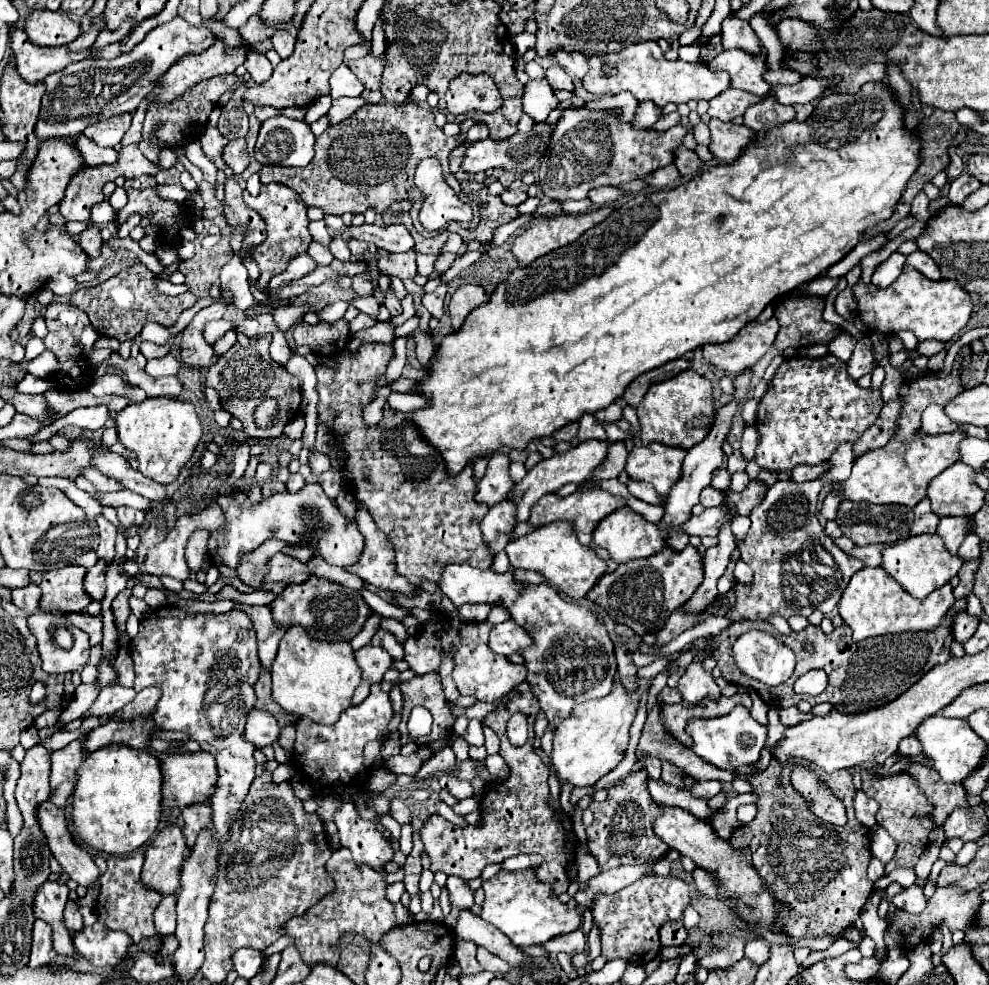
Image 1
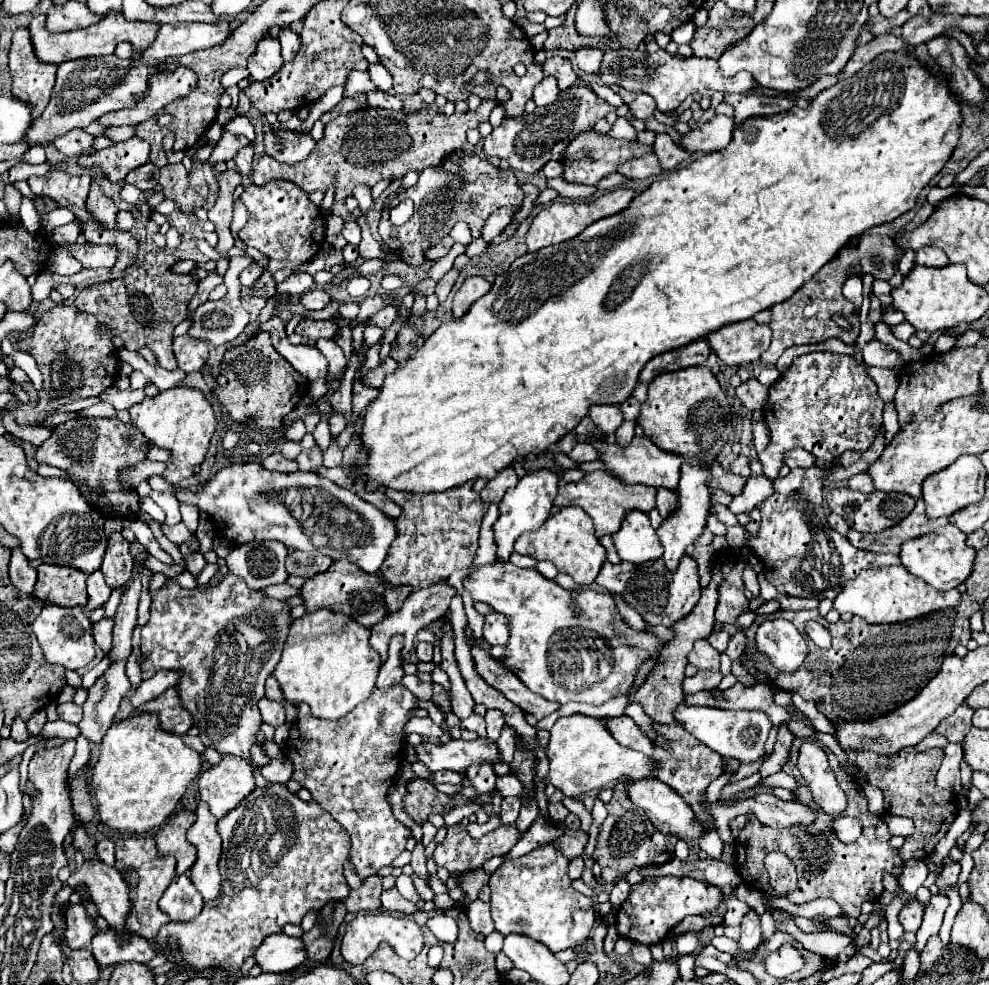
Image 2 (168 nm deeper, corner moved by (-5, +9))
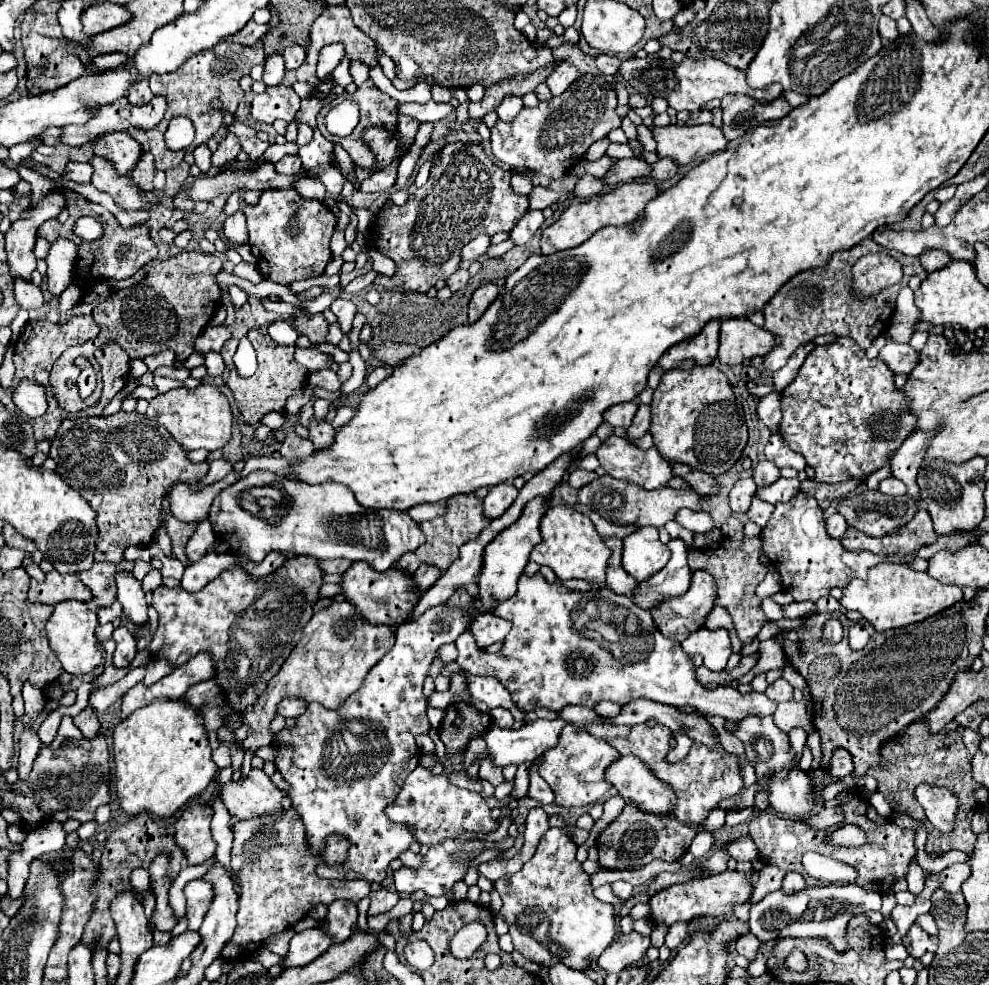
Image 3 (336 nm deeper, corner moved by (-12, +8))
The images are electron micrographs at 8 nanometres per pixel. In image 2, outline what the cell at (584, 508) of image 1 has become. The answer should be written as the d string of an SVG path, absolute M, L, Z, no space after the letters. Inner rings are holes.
M593 471L577 483L561 483L555 505L559 505L559 507L579 505L593 519L593 523L597 527L597 537L603 537L603 535L613 535L615 531L619 531L619 527L629 511L637 509L637 511L649 513L655 507L655 495L657 495L655 487L639 487L639 485L625 487L623 483L619 483L619 479L611 477L609 473Z

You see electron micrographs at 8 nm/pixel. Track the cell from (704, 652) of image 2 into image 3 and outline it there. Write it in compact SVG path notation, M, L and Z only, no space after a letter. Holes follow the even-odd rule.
M700 628L682 642L682 648L690 656L700 654L704 658L704 666L710 670L722 670L732 654L728 632L722 628L720 630Z

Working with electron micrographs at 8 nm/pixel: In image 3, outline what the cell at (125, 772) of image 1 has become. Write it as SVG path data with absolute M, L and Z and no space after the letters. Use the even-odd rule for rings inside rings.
M158 698L132 712L112 734L116 766L116 798L120 808L138 816L148 812L158 818L174 816L192 796L200 794L216 774L210 744L198 710L184 700Z

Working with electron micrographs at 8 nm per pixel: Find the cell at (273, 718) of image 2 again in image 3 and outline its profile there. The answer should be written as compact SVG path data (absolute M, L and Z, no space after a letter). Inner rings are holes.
M284 698L284 700L278 704L278 712L276 712L276 714L284 716L284 718L288 718L288 716L296 718L296 716L302 714L304 710L306 710L306 702L296 700L296 698Z

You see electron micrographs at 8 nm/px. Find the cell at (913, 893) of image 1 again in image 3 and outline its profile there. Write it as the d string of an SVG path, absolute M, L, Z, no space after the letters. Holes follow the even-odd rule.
M914 922L914 924L910 926L910 930L908 930L908 934L902 938L902 942L904 942L904 946L908 948L908 954L912 954L912 956L916 956L916 958L920 958L920 956L926 954L926 952L936 950L936 944L934 944L934 942L930 940L930 936L920 928L918 922Z

